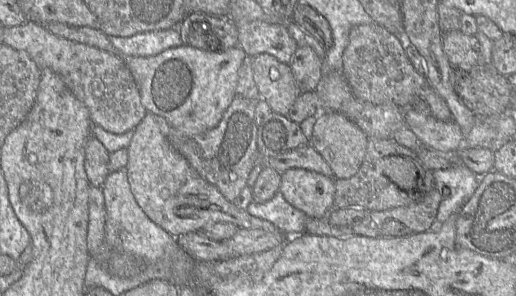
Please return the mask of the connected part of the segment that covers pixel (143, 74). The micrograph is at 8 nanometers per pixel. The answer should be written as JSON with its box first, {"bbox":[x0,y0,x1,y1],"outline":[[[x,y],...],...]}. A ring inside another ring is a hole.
{"bbox":[40,22,247,135],"outline":[[[60,22],[40,24],[65,39],[97,47],[121,57],[137,84],[141,103],[147,112],[161,116],[179,131],[197,135],[214,128],[236,95],[238,70],[247,54],[239,47],[224,52],[210,52],[181,45],[154,56],[124,56],[100,29],[89,26],[71,26]]]}

